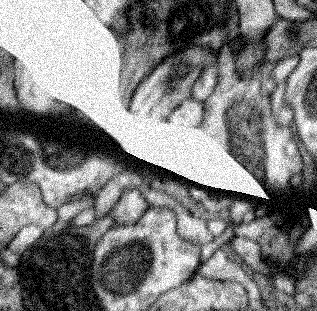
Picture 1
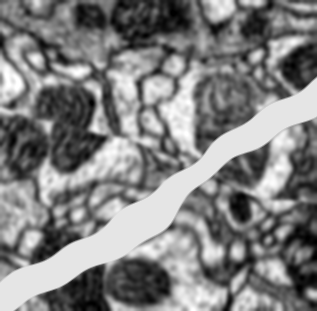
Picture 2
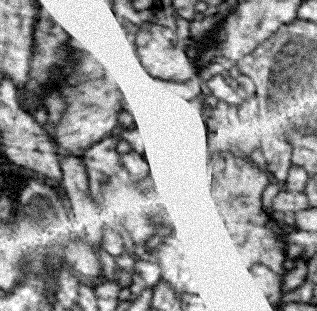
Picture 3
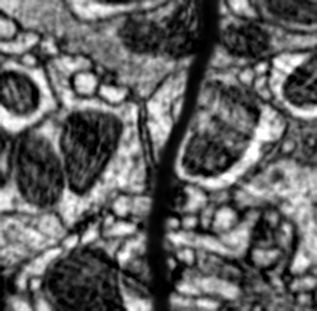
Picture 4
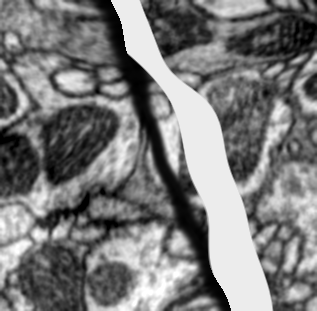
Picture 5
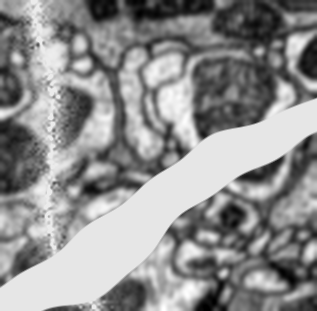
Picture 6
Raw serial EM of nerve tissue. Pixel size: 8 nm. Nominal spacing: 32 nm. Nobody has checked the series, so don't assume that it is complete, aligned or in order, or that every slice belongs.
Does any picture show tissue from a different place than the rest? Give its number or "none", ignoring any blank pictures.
3

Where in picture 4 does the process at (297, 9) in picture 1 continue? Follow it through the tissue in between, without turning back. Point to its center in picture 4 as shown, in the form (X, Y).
(239, 4)

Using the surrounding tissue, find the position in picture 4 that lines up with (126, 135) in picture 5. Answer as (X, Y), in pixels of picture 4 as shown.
(127, 143)

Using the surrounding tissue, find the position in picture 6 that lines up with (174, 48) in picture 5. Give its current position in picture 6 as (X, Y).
(183, 12)

